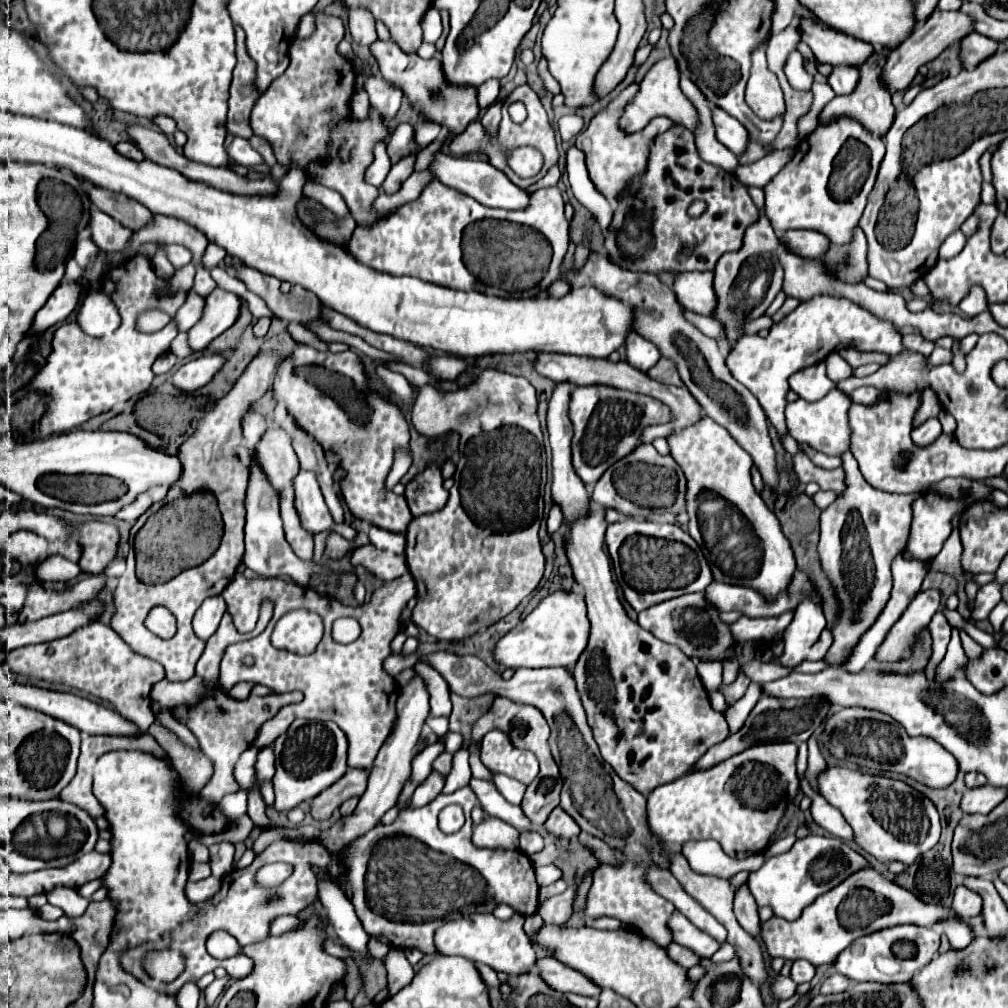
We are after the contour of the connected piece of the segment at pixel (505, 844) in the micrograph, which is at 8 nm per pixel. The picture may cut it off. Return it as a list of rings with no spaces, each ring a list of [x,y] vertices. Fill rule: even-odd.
[[[484,816],[484,820],[474,826],[474,844],[480,848],[518,848],[520,832],[510,824],[494,816]]]

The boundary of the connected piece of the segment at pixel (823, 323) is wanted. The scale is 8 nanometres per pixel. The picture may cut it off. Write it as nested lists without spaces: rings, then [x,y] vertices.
[[[818,296],[814,300],[802,302],[794,312],[790,312],[782,322],[774,324],[766,338],[760,336],[744,336],[726,358],[726,364],[732,376],[744,384],[764,408],[766,418],[776,428],[778,438],[782,440],[788,434],[784,422],[784,408],[786,408],[786,392],[788,392],[788,376],[794,372],[824,360],[840,342],[854,344],[856,350],[864,352],[884,352],[892,358],[902,350],[902,336],[896,328],[888,322],[880,322],[868,310],[856,306],[854,302],[832,298],[832,296]]]

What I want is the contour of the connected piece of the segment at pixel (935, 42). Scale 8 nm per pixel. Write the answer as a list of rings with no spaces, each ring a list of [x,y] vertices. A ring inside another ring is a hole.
[[[935,9],[926,22],[920,22],[910,36],[900,42],[888,56],[888,62],[884,66],[884,86],[888,86],[888,90],[896,92],[896,90],[906,90],[912,82],[912,78],[916,76],[918,68],[930,60],[934,60],[946,46],[958,42],[960,38],[964,38],[966,34],[974,32],[974,19],[960,11],[940,11]]]

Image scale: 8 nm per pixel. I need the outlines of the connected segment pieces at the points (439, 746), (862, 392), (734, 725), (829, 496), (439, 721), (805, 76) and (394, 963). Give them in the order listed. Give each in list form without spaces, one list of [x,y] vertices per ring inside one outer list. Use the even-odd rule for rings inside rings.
[[[442,740],[426,746],[424,752],[420,752],[414,760],[412,760],[412,780],[416,784],[422,784],[426,780],[426,776],[432,772],[432,762],[444,752],[444,744]]]
[[[872,386],[856,388],[856,390],[850,394],[850,400],[852,400],[852,402],[866,404],[866,406],[876,404],[876,400],[878,400],[878,398],[880,398],[880,390],[876,390],[876,388],[872,388]]]
[[[750,684],[746,694],[734,706],[730,706],[724,712],[726,722],[730,726],[730,732],[736,732],[736,730],[740,730],[740,726],[744,726],[744,720],[748,718],[750,710],[756,706],[758,700],[760,700],[760,686],[758,684]]]
[[[816,492],[816,494],[812,496],[812,500],[814,500],[814,504],[816,504],[820,510],[824,510],[824,508],[828,508],[828,506],[836,500],[836,496],[834,496],[832,492]]]
[[[428,718],[426,724],[430,726],[430,730],[440,738],[448,732],[448,718]]]
[[[790,52],[786,64],[784,64],[784,74],[790,82],[792,88],[796,90],[810,90],[814,78],[804,70],[804,60],[800,52]]]
[[[388,952],[386,960],[386,970],[388,970],[388,996],[386,998],[392,998],[394,994],[398,994],[400,988],[408,986],[414,978],[414,968],[408,964],[404,952]]]

